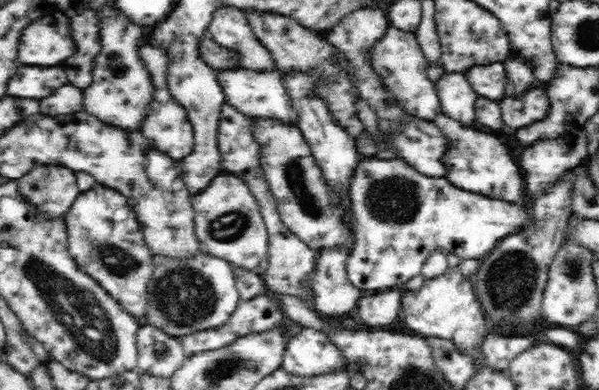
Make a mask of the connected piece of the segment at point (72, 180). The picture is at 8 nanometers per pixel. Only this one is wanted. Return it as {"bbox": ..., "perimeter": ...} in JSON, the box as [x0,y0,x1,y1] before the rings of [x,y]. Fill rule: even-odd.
{"bbox":[17,164,81,215],"perimeter":[[[38,164],[17,179],[25,201],[46,215],[67,213],[81,194],[74,170],[62,164]]]}

